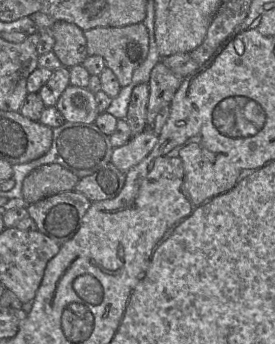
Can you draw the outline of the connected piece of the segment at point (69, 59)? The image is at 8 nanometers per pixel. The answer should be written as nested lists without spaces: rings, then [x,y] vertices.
[[[56,21],[50,28],[54,38],[52,52],[57,56],[62,66],[71,68],[82,65],[87,54],[87,42],[84,32],[75,24]]]

